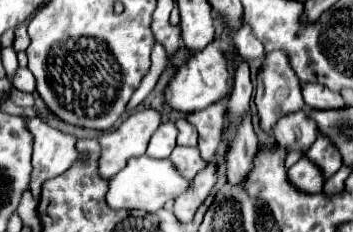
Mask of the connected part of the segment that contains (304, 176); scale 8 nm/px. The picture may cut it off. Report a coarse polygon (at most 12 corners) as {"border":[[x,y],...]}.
{"border":[[307,156],[289,168],[289,180],[303,192],[319,192],[323,172]]}

